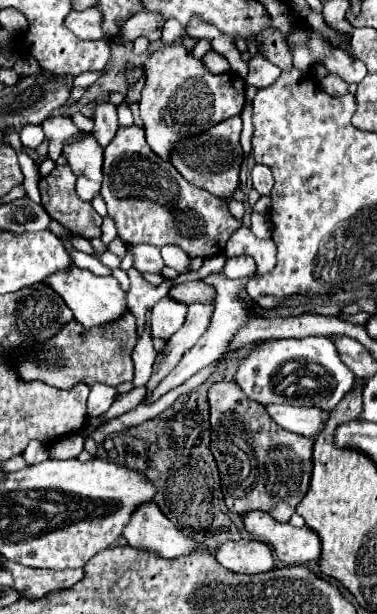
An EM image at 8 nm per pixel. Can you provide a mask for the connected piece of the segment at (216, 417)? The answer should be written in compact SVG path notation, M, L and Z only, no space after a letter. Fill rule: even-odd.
M215 382L209 392L211 406L211 452L217 460L225 504L231 512L245 514L251 510L269 512L279 522L289 522L295 514L295 506L303 500L311 480L311 448L313 440L283 430L275 420L269 418L263 404L247 400L235 382Z

